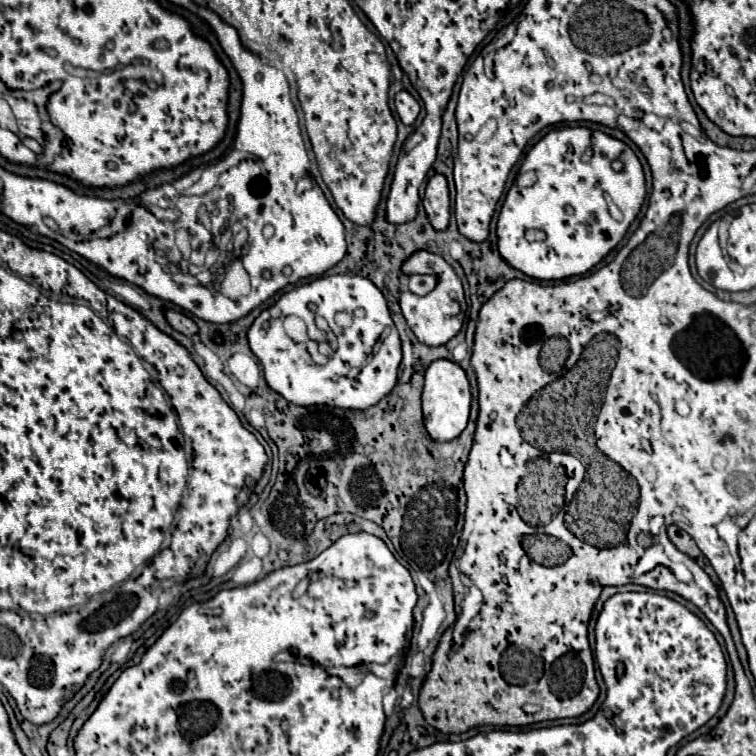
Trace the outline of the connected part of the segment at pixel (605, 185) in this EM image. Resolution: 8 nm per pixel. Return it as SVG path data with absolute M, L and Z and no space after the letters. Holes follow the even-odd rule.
M565 126L565 128L557 128L557 130L551 130L549 134L545 134L527 152L527 156L519 168L519 172L527 172L527 170L533 170L539 176L539 180L531 188L519 188L519 186L509 188L505 202L501 206L501 212L499 212L499 220L497 220L497 248L499 248L501 258L511 268L523 272L525 276L537 278L537 280L563 280L563 278L581 276L581 274L589 272L621 242L627 228L639 214L639 208L642 207L645 194L647 194L643 166L641 166L639 158L635 156L635 152L625 142L605 136L599 130L589 130L585 126ZM589 150L593 150L593 152L587 160L585 152L589 152ZM613 158L623 158L623 162L625 162L623 172L611 170ZM603 194L609 194L613 198L613 202L621 208L621 212L623 212L621 222L617 222L609 216ZM535 228L543 230L547 234L547 238L543 242L529 242L525 238L525 232L535 230Z

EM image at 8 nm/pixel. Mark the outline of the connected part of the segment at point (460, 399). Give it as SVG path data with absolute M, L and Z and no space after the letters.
M443 358L435 360L425 372L425 386L421 400L425 428L433 440L447 442L457 438L465 430L471 410L471 388L465 370L459 364Z

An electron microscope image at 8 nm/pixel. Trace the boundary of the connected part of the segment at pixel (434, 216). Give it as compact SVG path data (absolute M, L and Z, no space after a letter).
M435 174L427 182L425 198L422 199L427 218L435 230L445 230L451 216L451 202L447 180L443 174Z

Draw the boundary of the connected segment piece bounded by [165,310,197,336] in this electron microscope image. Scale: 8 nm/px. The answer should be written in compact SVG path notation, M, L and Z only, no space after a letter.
M167 310L165 316L167 316L167 322L169 322L175 330L179 330L181 334L193 336L193 334L197 332L197 326L195 326L195 322L193 322L191 318L187 318L187 316L179 314L179 312L173 312L173 310Z

